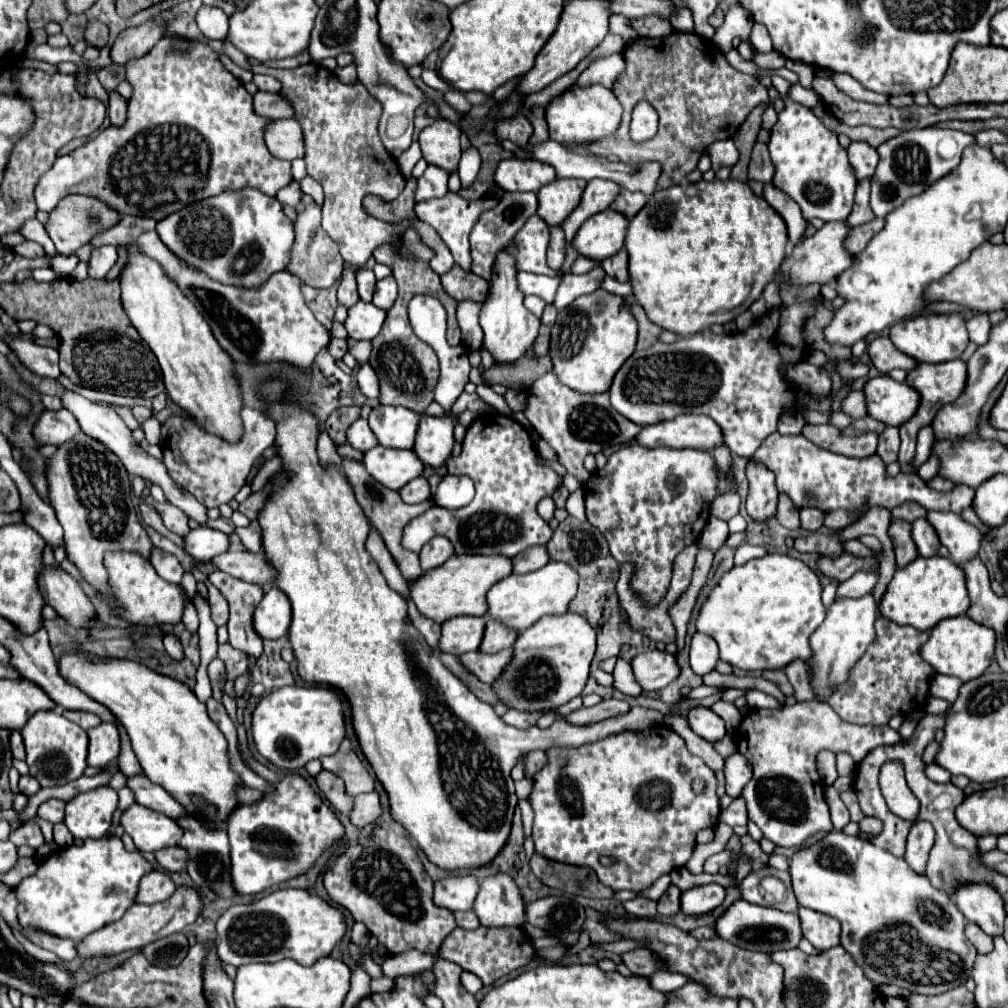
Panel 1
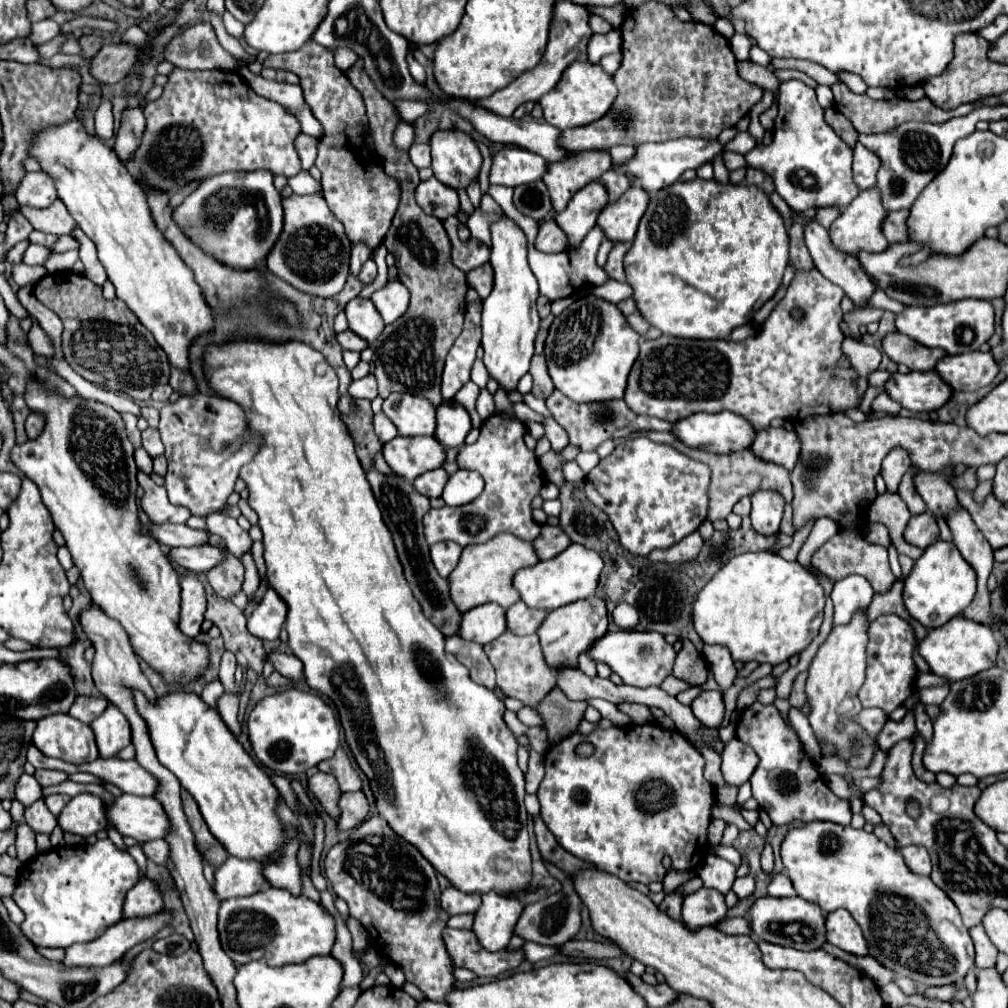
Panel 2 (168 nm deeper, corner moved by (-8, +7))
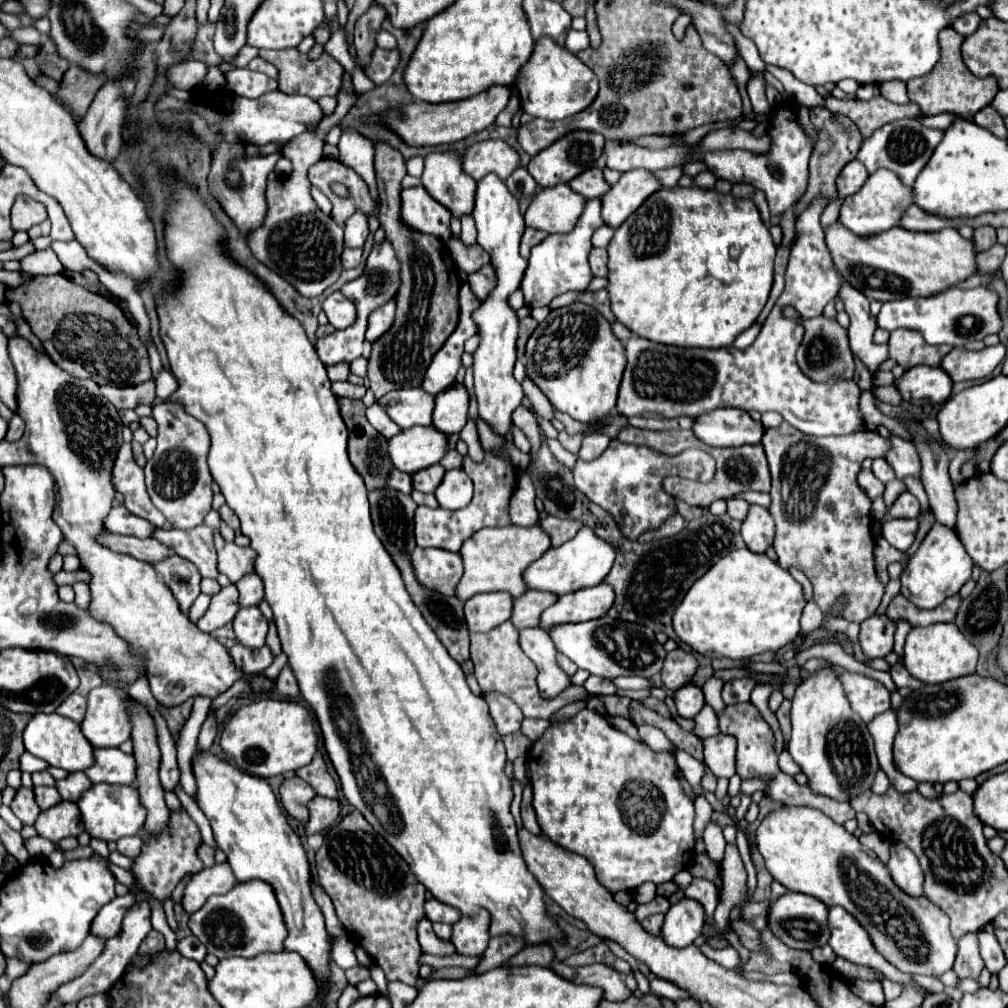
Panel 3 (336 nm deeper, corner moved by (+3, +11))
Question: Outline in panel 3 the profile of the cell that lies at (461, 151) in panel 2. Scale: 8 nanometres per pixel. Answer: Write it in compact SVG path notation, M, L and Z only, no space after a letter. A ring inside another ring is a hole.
M458 152L428 154L424 158L422 184L452 214L462 216L472 212L476 180L462 170L462 156Z

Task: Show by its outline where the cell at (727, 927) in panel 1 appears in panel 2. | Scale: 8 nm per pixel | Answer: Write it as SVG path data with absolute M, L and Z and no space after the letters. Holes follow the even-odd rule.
M765 896L759 898L751 910L749 910L749 920L755 938L789 946L795 950L819 950L827 938L825 938L825 912L817 906L811 904L809 900L803 900L801 896L791 896L791 898L773 898Z

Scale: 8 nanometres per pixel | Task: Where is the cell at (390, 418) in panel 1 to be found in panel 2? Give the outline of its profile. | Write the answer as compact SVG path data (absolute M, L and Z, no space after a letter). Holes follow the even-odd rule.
M389 394L383 402L383 412L397 426L399 436L431 436L435 410L427 398L413 394Z

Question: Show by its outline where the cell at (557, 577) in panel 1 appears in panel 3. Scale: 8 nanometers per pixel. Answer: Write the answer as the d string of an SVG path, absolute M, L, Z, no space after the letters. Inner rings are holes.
M580 528L580 532L572 540L564 542L558 548L548 548L536 562L532 562L524 570L524 582L528 590L552 592L556 596L562 596L562 594L576 592L580 588L600 584L604 576L610 572L612 562L614 562L612 544L596 538L590 528Z

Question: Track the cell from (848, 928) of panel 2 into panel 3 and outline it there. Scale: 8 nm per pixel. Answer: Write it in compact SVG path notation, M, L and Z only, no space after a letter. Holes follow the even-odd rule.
M834 906L828 910L828 928L830 928L828 944L840 958L854 964L872 966L874 970L880 970L892 982L908 982L918 986L910 974L904 974L898 968L894 968L888 960L884 960L874 950L864 928L858 924L858 920L852 914L844 912L844 908Z

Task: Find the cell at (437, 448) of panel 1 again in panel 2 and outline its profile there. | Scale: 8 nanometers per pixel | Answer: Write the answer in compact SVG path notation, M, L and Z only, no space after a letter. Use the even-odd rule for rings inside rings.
M441 402L441 406L437 408L435 438L447 448L461 446L469 430L471 430L469 412L457 402Z

